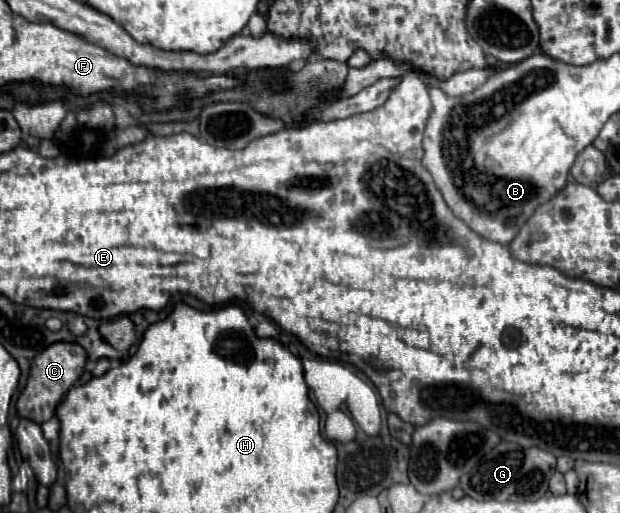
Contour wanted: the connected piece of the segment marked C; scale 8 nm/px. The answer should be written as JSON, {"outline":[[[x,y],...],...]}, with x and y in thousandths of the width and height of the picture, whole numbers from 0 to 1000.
{"outline":[[[85,669],[79,673],[69,688],[63,688],[53,700],[50,712],[50,727],[47,727],[47,743],[37,758],[37,766],[27,778],[27,801],[34,813],[44,813],[56,825],[73,825],[85,813],[92,789],[98,786],[98,778],[105,774],[105,766],[118,754],[118,747],[131,735],[134,715],[137,715],[140,692],[137,680],[127,669]]]}

